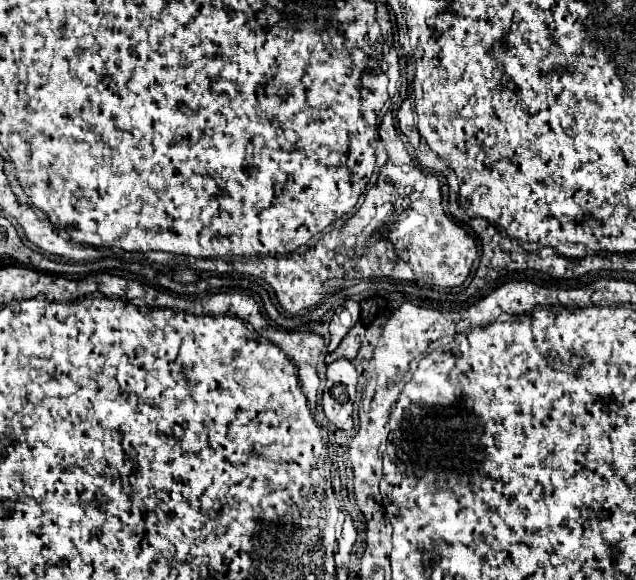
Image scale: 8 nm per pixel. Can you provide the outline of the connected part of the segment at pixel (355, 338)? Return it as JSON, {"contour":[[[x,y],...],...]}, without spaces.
{"contour":[[[358,322],[358,324],[354,324],[354,328],[346,334],[346,340],[342,340],[342,344],[340,344],[334,352],[330,352],[330,354],[326,356],[326,362],[330,364],[330,362],[334,362],[336,358],[354,360],[356,354],[358,354],[358,350],[360,350],[362,338],[364,338],[364,326]]]}

